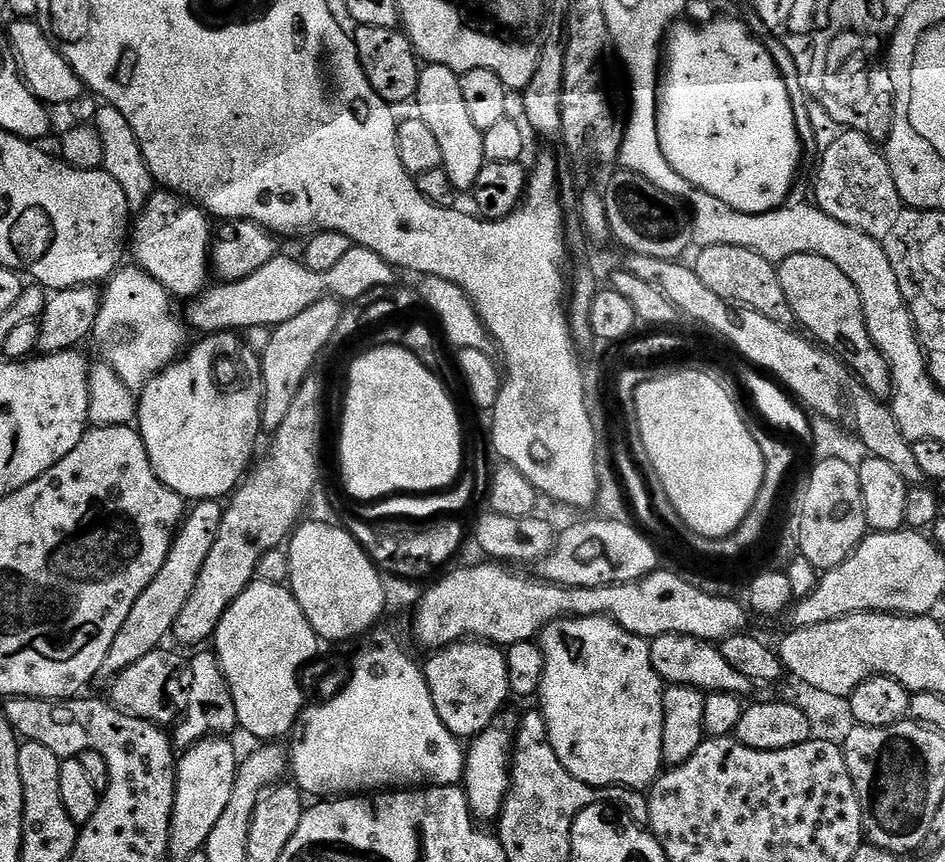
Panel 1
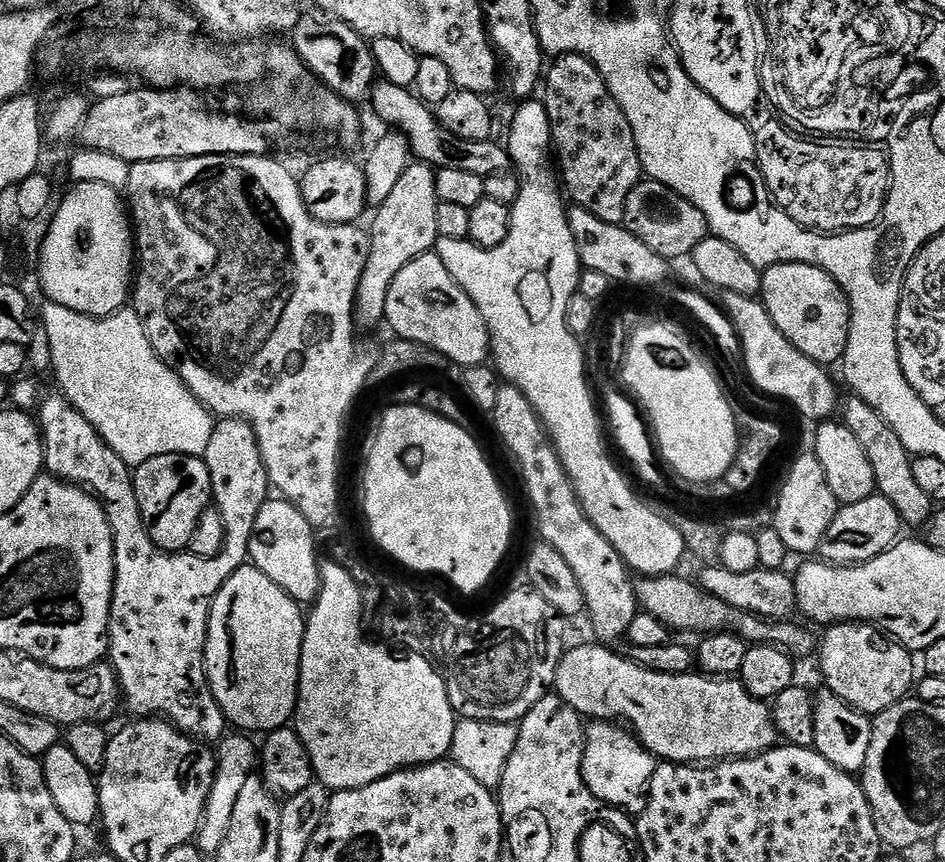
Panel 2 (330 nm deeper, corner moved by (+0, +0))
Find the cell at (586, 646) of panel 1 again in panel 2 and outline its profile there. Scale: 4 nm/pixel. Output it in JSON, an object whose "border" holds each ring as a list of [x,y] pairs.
{"border":[[[597,720],[587,725],[584,734],[584,781],[601,805],[639,814],[646,810],[648,785],[656,773],[658,760],[623,723]]]}

